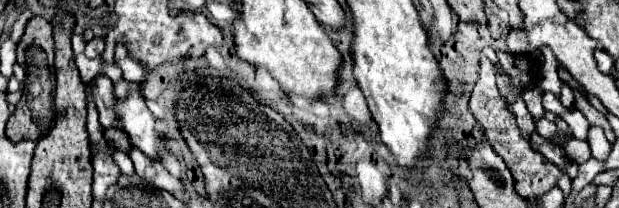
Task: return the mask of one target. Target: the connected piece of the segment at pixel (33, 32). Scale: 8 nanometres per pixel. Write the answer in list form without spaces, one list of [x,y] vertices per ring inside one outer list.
[[[34,16],[30,20],[30,28],[24,32],[24,36],[18,42],[18,64],[26,68],[26,50],[30,46],[40,46],[44,54],[54,54],[54,38],[52,28],[42,16]]]

